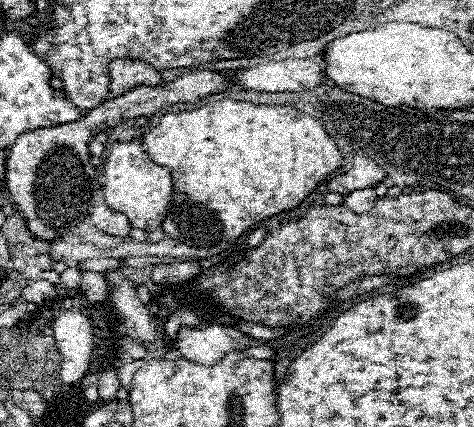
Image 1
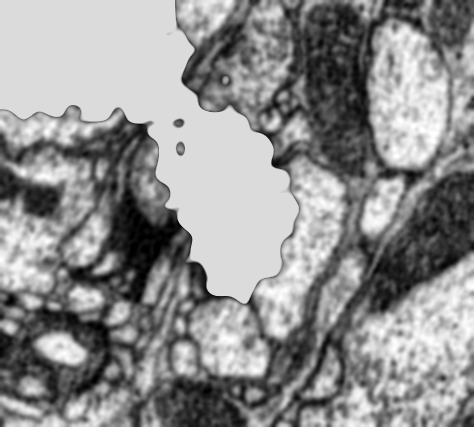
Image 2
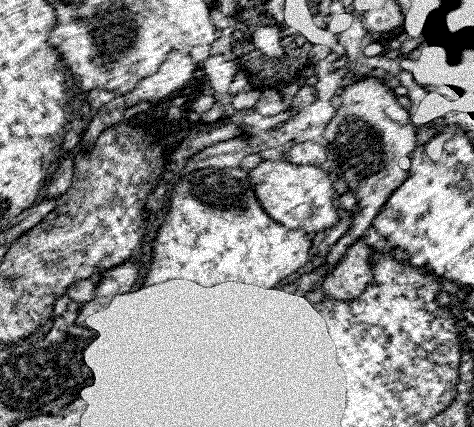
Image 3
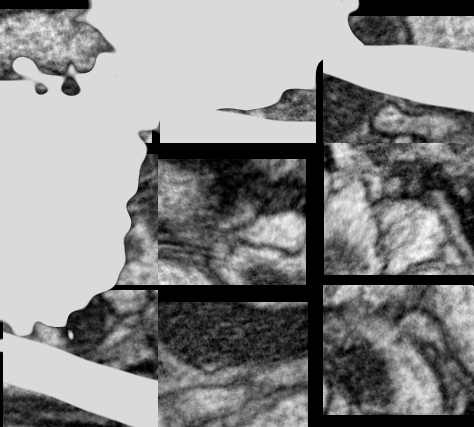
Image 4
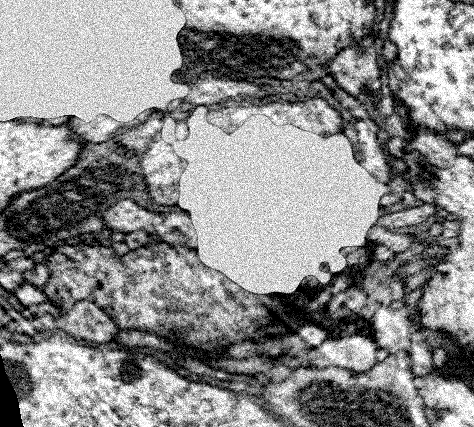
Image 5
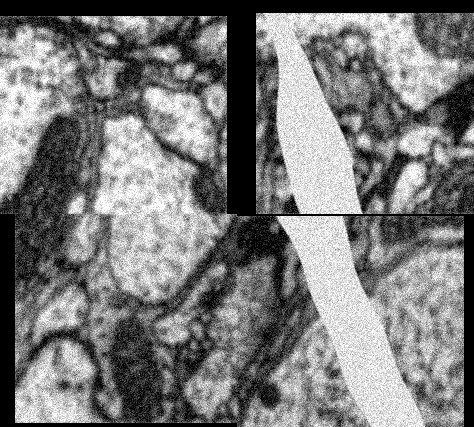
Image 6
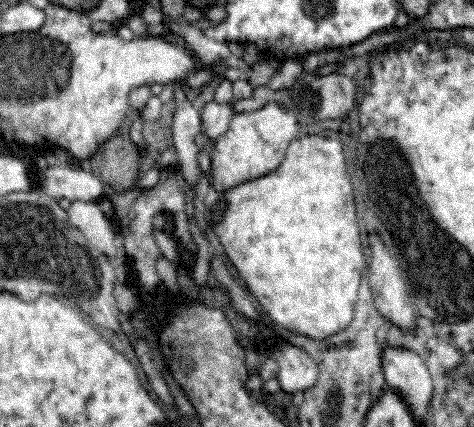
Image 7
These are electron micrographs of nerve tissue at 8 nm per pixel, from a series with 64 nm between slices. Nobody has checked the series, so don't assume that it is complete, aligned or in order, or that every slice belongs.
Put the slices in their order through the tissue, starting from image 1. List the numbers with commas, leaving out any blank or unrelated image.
1, 2, 3, 4, 5, 6, 7

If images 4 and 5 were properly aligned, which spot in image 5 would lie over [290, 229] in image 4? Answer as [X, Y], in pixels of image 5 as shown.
[355, 351]

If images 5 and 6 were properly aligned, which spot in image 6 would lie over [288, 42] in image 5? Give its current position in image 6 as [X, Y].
[58, 130]

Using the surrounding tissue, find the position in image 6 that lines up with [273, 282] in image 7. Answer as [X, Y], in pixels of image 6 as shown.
[184, 246]

